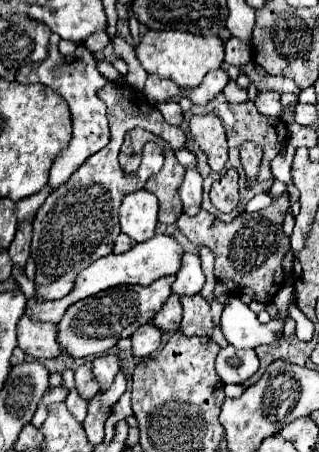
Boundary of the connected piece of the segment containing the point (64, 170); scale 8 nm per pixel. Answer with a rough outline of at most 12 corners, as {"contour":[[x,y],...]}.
{"contour":[[84,45],[16,71],[68,103],[72,137],[50,167],[54,191],[90,155],[108,145],[108,81]]}

